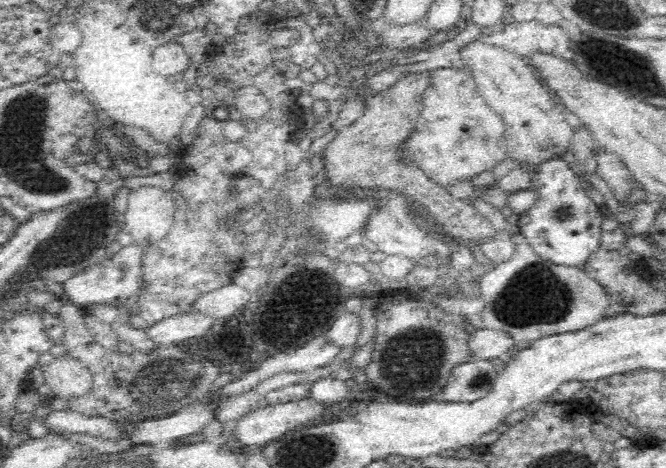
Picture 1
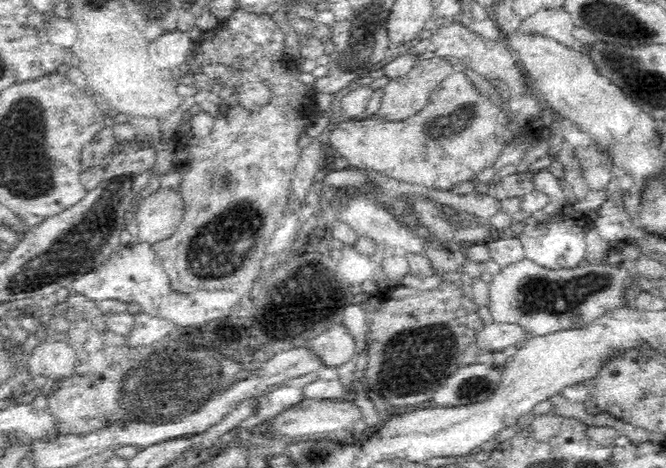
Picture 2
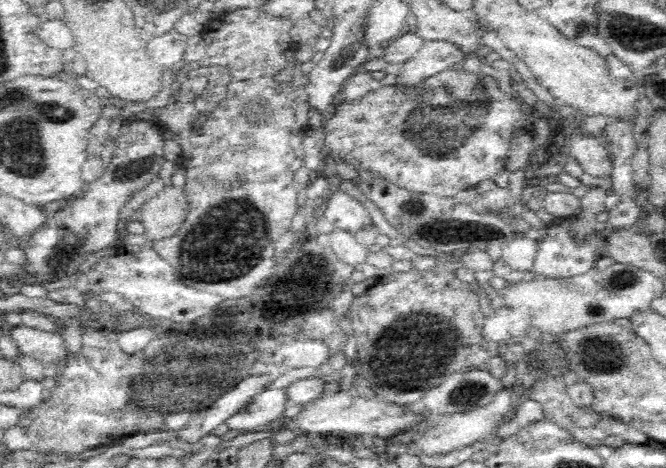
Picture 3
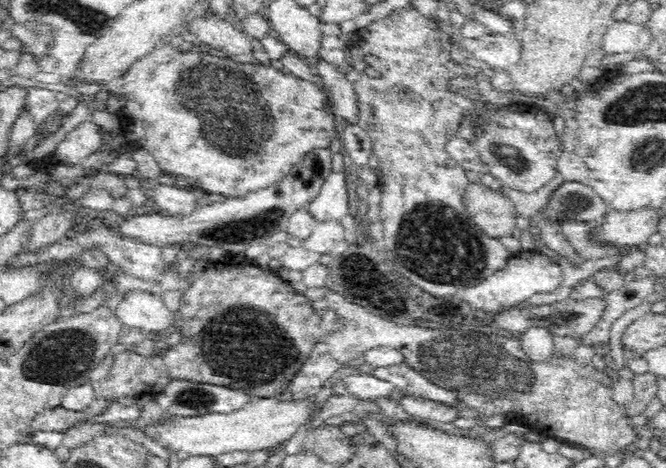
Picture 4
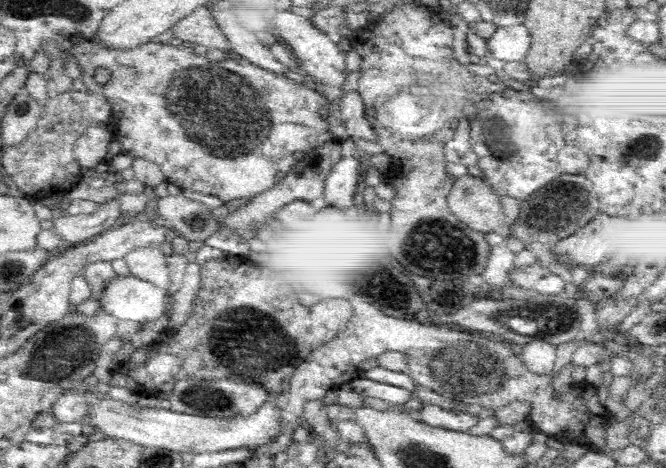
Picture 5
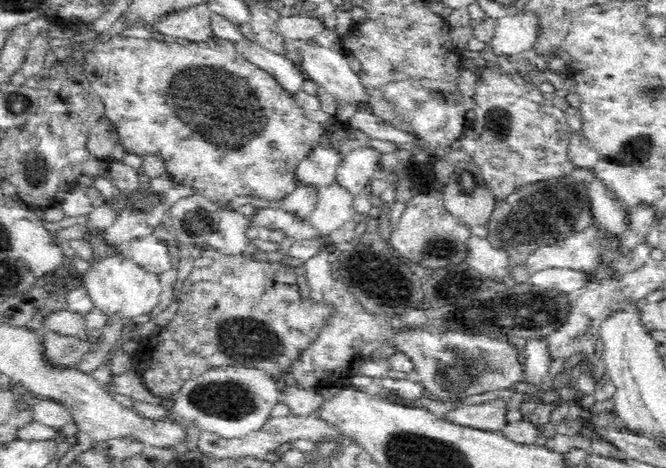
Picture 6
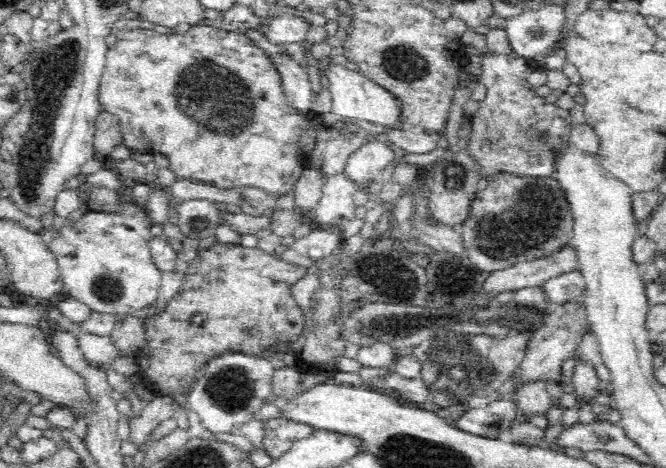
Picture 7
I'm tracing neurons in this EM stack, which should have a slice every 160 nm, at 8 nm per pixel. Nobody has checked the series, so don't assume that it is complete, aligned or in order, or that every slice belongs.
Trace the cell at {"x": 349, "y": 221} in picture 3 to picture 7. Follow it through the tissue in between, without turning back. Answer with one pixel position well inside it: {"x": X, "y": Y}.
{"x": 360, "y": 167}

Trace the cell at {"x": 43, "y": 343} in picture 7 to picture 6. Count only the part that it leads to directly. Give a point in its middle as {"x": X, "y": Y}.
{"x": 13, "y": 351}

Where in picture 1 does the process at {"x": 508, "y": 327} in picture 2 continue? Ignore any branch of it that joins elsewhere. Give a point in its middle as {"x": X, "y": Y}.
{"x": 485, "y": 345}

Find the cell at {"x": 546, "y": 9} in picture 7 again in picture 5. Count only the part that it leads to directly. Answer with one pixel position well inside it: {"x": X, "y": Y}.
{"x": 509, "y": 44}

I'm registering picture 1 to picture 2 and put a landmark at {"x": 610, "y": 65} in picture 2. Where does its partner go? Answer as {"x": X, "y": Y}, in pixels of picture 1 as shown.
{"x": 618, "y": 67}

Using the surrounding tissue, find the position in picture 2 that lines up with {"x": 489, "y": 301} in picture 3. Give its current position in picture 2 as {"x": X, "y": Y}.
{"x": 491, "y": 303}

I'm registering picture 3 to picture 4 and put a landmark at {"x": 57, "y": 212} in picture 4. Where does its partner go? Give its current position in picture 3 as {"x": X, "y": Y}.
{"x": 601, "y": 220}

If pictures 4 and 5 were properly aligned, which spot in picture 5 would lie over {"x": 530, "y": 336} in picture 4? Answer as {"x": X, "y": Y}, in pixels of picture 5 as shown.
{"x": 528, "y": 339}

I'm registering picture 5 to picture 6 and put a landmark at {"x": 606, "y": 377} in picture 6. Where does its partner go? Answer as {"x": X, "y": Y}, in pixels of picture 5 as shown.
{"x": 607, "y": 383}

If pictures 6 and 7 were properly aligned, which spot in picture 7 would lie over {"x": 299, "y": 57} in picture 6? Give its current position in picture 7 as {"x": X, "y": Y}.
{"x": 302, "y": 54}

